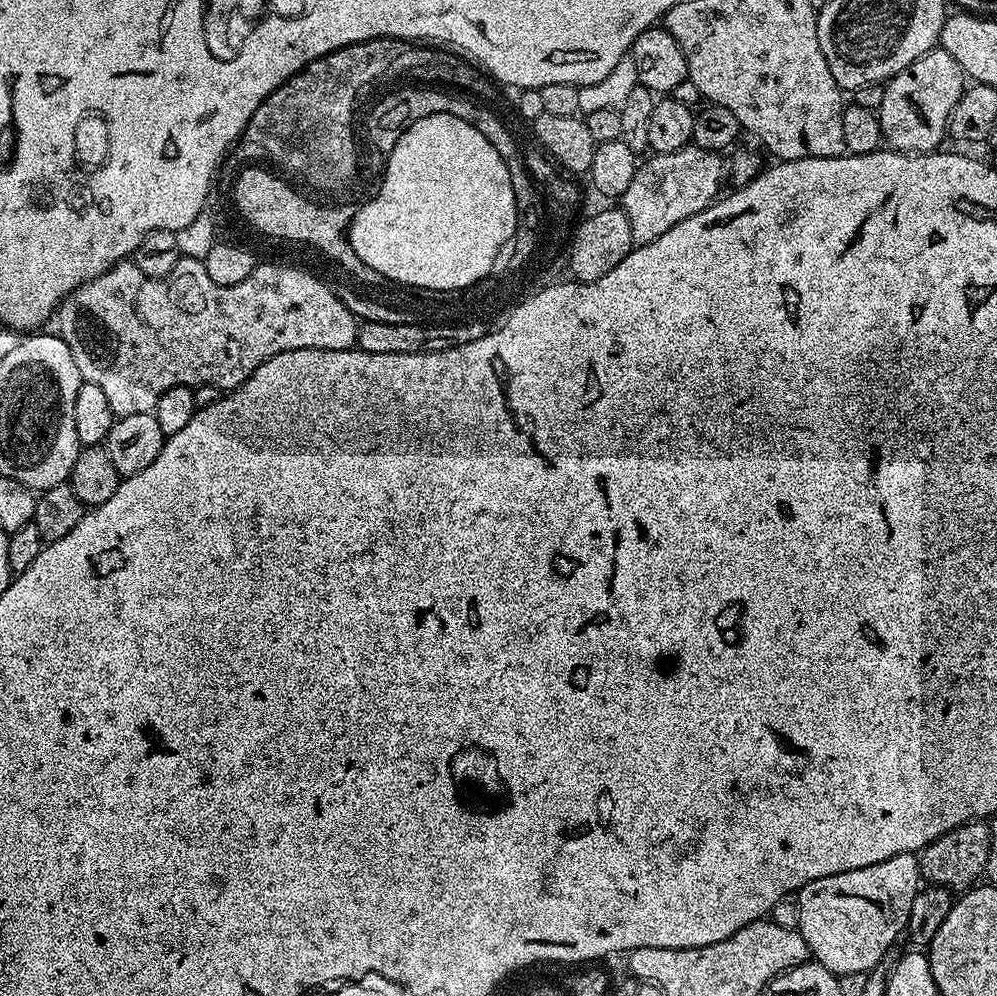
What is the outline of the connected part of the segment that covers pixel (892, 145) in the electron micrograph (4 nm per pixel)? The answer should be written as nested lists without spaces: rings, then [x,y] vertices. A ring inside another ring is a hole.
[[[935,47],[922,58],[910,62],[906,70],[884,84],[882,102],[878,105],[878,115],[883,143],[889,149],[909,154],[935,152],[948,136],[948,119],[958,98],[962,98],[966,87],[966,77],[942,47]]]

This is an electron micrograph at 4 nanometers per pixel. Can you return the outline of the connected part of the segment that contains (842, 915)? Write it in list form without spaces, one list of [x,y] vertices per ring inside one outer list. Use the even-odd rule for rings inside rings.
[[[915,852],[894,854],[894,858],[886,858],[886,862],[874,862],[874,866],[862,866],[858,870],[846,870],[842,874],[834,874],[826,878],[810,881],[801,888],[800,926],[799,932],[808,943],[811,959],[817,964],[826,966],[826,970],[842,974],[858,974],[871,972],[877,964],[885,959],[884,955],[892,948],[896,939],[905,935],[910,918],[910,905],[914,902],[914,894],[922,887],[920,862]]]

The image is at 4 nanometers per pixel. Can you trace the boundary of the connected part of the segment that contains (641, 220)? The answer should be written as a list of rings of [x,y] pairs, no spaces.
[[[689,146],[673,152],[657,152],[648,158],[637,167],[622,197],[632,243],[636,246],[662,238],[666,230],[708,207],[721,195],[720,183],[726,180],[726,160],[718,152]]]

